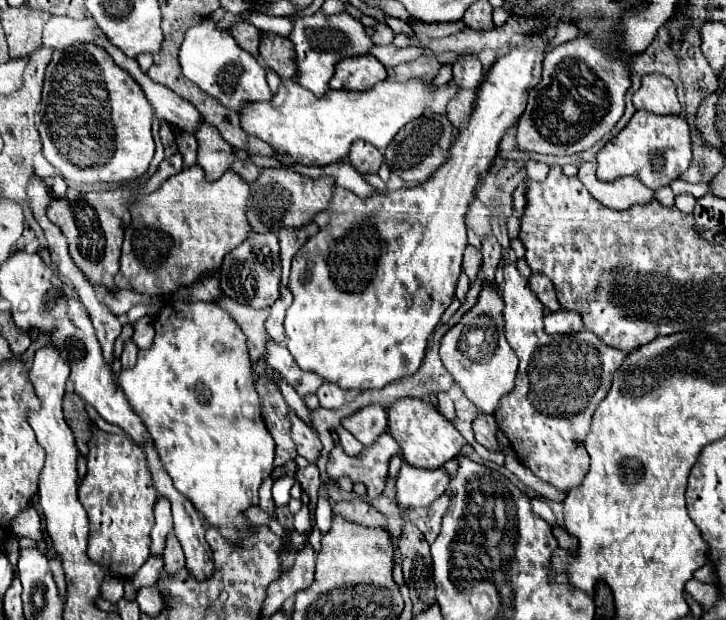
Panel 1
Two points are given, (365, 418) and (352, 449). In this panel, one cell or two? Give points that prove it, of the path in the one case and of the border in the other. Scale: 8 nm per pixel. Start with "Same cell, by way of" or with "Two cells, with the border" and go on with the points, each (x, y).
Two cells, with the border (342, 425), (349, 432), (351, 432), (351, 434), (355, 436), (355, 438), (359, 440), (359, 442), (363, 444), (364, 447)

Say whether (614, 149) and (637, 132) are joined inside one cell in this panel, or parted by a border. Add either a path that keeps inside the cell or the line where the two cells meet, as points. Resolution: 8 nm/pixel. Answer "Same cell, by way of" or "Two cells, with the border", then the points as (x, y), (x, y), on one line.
Same cell, by way of (630, 145)

